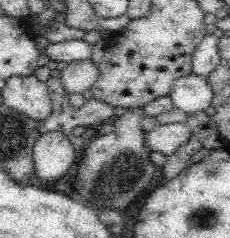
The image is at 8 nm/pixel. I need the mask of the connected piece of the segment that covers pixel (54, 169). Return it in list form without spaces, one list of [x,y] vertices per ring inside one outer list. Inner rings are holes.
[[[60,132],[40,136],[33,147],[35,175],[42,182],[60,180],[74,162],[74,149],[68,137]]]

